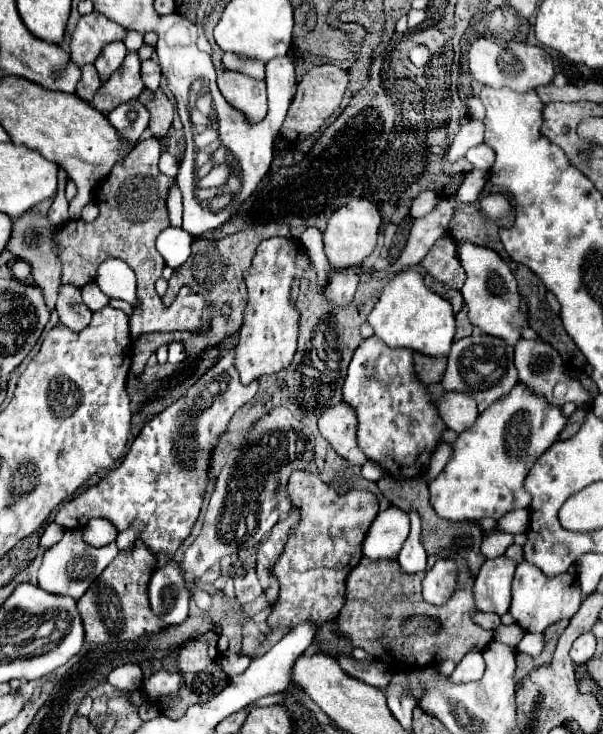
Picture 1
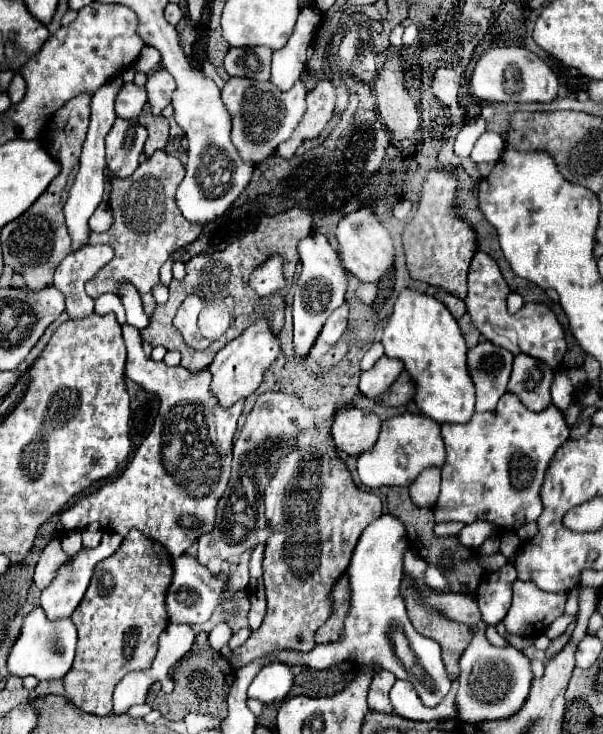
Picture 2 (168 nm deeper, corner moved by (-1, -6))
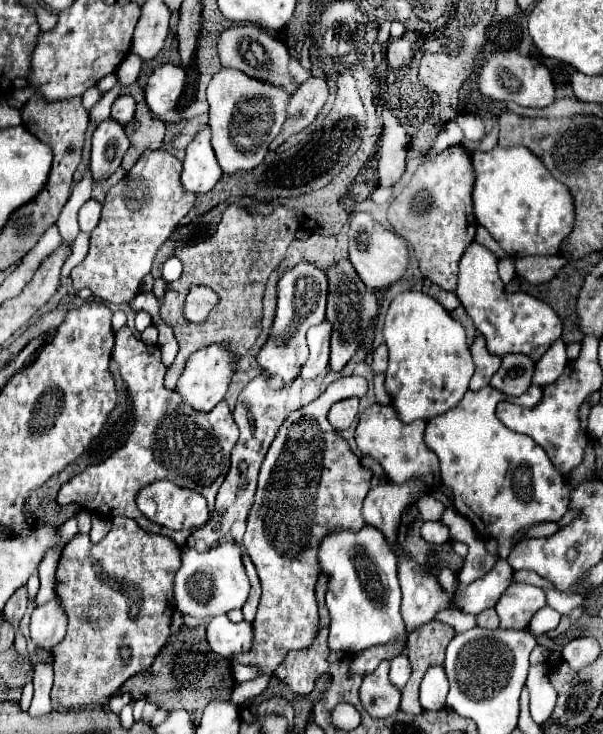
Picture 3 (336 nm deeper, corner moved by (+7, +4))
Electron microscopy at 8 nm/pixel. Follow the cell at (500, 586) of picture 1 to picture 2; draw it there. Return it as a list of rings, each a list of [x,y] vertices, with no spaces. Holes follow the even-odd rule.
[[[507,563],[495,573],[487,573],[477,589],[477,603],[487,625],[503,621],[511,607],[511,583],[517,579],[513,563]]]

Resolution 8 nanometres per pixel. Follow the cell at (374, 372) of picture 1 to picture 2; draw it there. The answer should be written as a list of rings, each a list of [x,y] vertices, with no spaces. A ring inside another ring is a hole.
[[[383,355],[371,369],[361,371],[359,395],[381,405],[383,393],[387,393],[387,389],[395,383],[395,379],[401,373],[401,367],[403,367],[401,359],[391,359]]]

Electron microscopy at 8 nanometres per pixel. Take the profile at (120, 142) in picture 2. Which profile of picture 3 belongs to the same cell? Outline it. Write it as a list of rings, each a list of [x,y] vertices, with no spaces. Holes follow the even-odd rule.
[[[113,119],[99,123],[93,133],[91,165],[89,165],[93,181],[103,181],[111,177],[121,165],[121,159],[127,149],[129,149],[129,139],[121,123]]]

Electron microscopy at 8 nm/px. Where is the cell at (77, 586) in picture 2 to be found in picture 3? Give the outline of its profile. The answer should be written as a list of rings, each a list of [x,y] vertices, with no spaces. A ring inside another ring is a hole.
[[[57,599],[47,605],[35,607],[31,613],[31,641],[41,649],[53,649],[59,641],[63,641],[67,631],[67,617]]]

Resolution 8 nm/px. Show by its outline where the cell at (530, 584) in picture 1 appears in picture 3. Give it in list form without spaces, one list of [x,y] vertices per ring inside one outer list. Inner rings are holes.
[[[511,583],[495,605],[499,629],[527,629],[531,617],[547,605],[545,591],[533,585]]]

